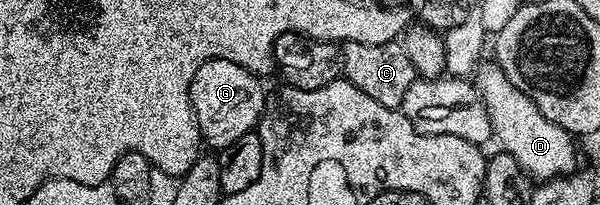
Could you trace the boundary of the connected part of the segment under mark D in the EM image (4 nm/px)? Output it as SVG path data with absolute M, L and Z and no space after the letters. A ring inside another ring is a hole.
M484 64L477 67L478 75L472 78L474 87L482 98L484 108L490 117L490 129L493 137L505 153L511 154L520 164L525 174L531 179L545 180L557 178L560 174L573 174L578 162L578 154L574 151L575 139L564 128L552 124L536 108L536 104L524 92L520 92L504 76L504 72L496 64Z

